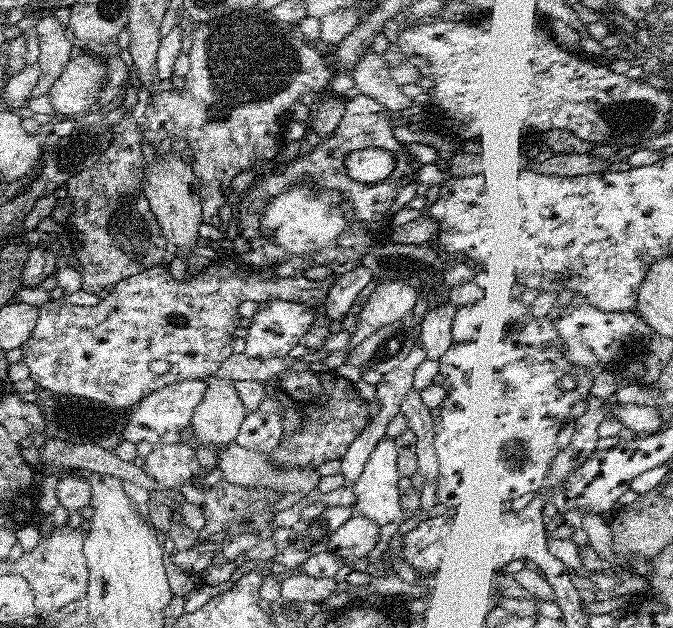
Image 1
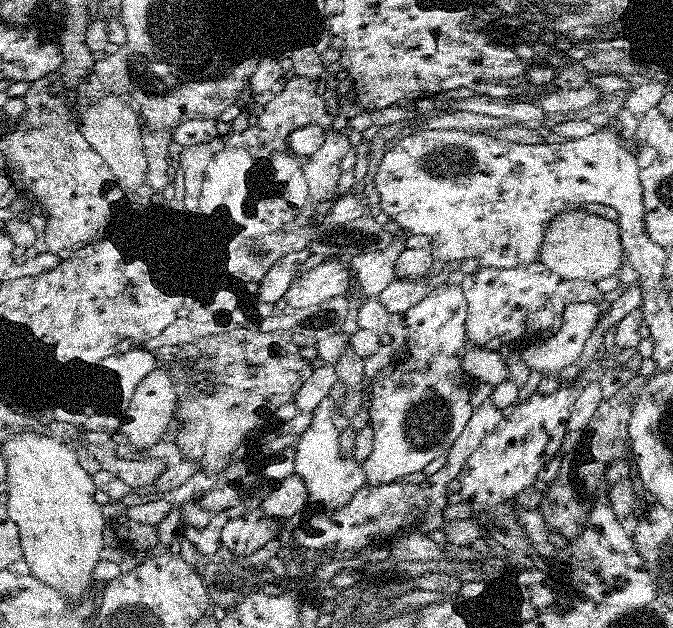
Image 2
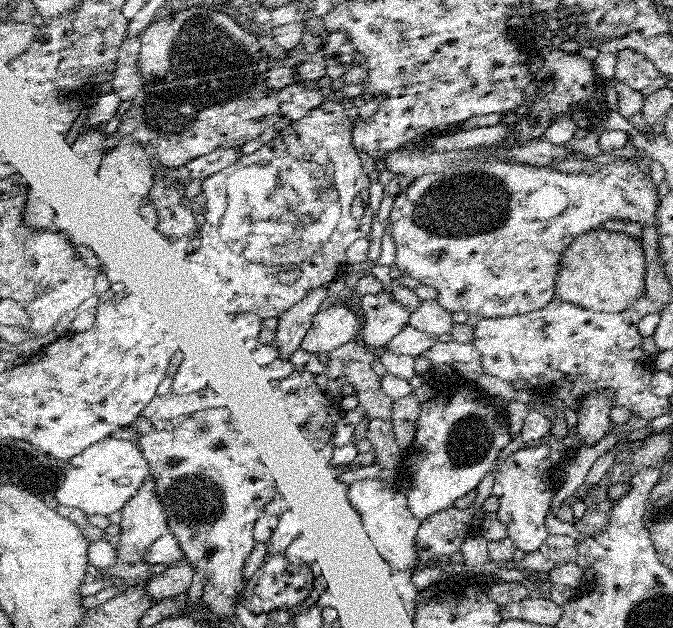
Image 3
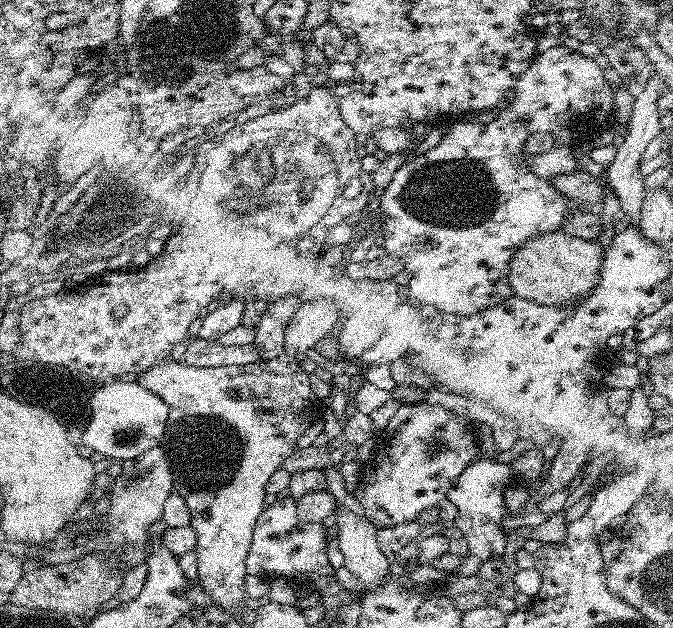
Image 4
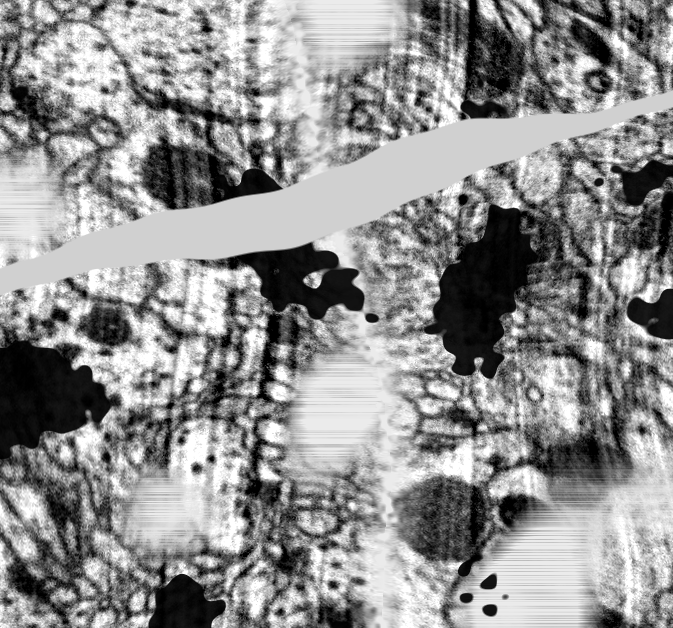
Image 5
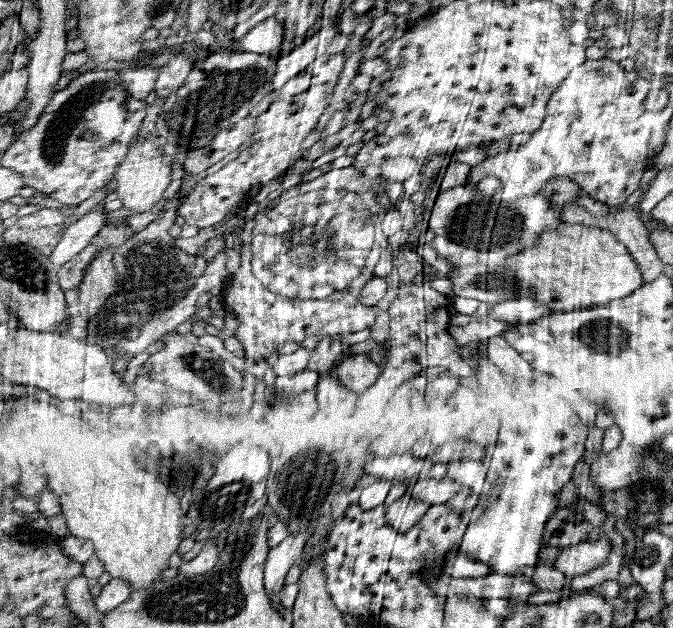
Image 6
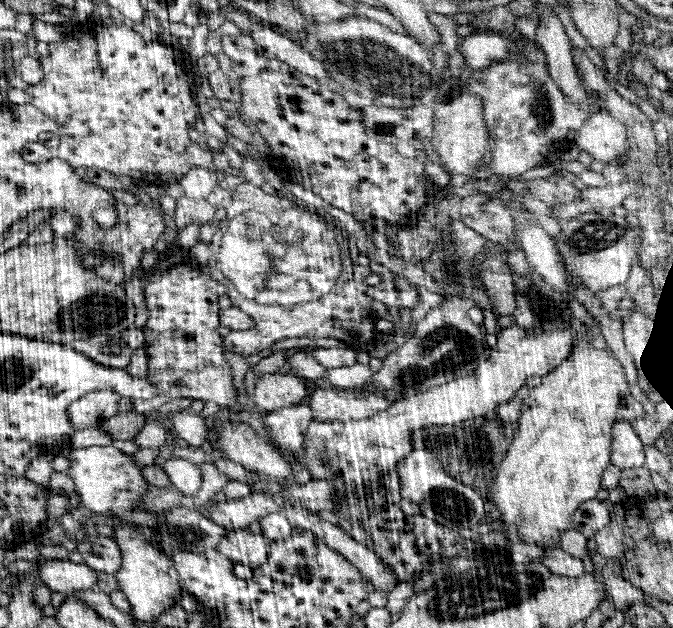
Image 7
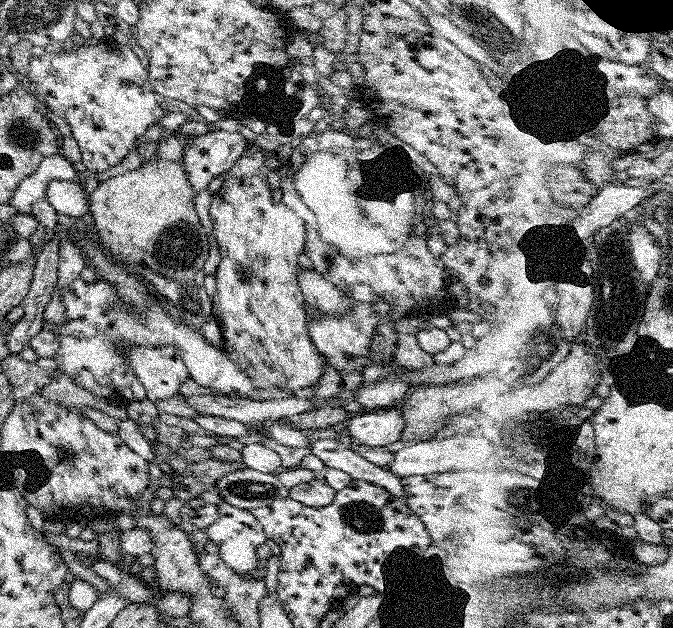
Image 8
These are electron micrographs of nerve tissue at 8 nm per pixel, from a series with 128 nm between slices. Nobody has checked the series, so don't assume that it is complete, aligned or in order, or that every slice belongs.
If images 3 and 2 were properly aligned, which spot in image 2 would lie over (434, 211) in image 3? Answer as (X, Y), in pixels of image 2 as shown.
(422, 164)

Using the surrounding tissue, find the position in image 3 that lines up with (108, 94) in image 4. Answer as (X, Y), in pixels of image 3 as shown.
(117, 134)

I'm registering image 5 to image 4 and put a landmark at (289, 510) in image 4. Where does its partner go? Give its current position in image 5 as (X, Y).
(344, 537)

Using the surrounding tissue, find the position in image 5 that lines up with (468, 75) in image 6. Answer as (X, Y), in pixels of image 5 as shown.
(211, 44)

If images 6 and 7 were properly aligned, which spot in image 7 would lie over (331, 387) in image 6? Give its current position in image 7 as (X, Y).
(298, 392)

